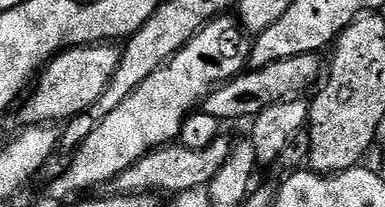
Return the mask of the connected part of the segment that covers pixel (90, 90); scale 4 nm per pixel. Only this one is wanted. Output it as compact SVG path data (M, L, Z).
M113 43L74 45L71 49L61 50L40 70L32 86L33 94L21 105L20 124L27 126L65 123L70 117L85 113L87 107L91 107L91 103L95 103L99 95L103 95L111 81L111 75L115 73L115 67L119 67L120 58L121 49Z

